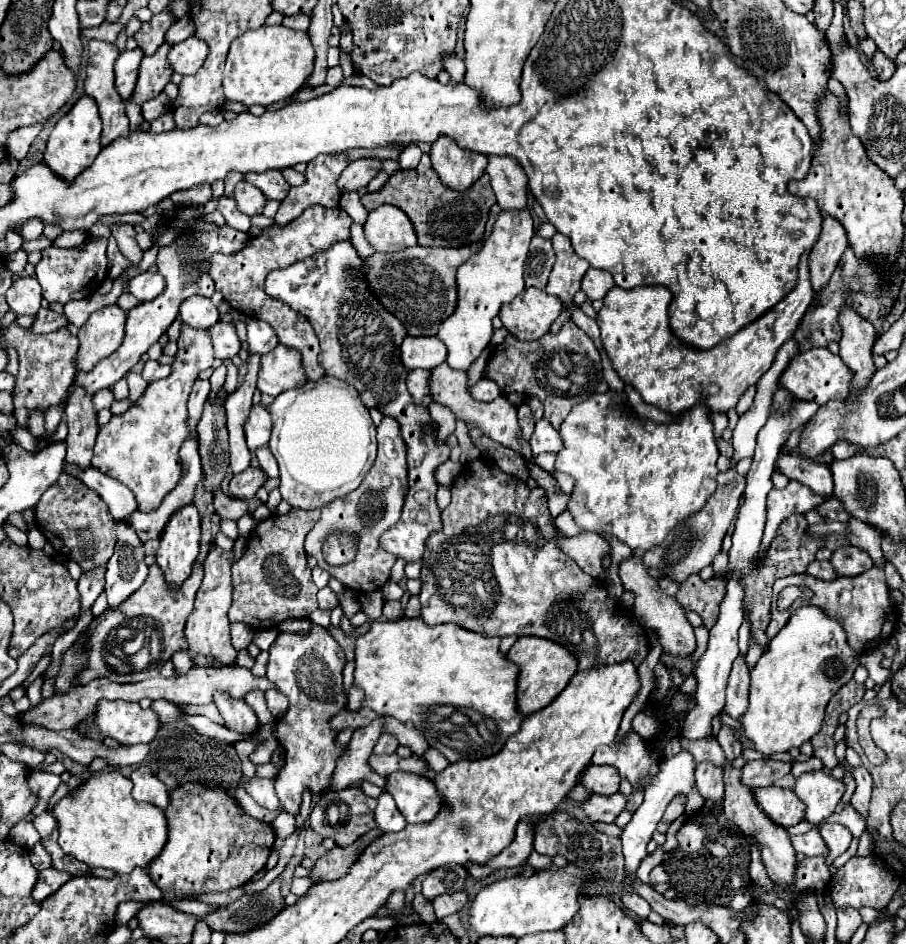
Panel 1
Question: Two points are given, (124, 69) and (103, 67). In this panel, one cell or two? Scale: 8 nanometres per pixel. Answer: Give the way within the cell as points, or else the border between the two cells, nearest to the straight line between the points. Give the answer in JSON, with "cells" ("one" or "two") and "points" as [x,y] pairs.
{"cells":"two","points":[[120,54],[114,66],[115,85],[124,102]]}

